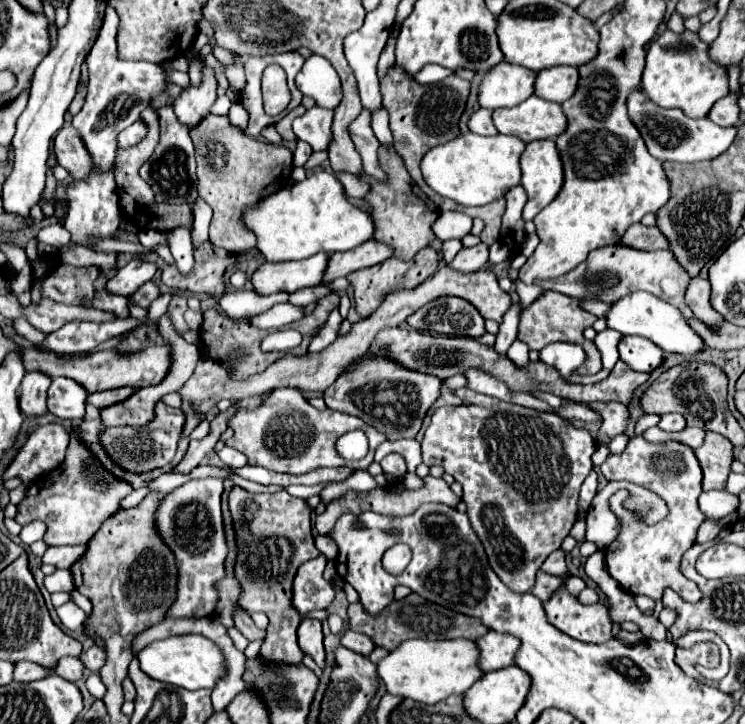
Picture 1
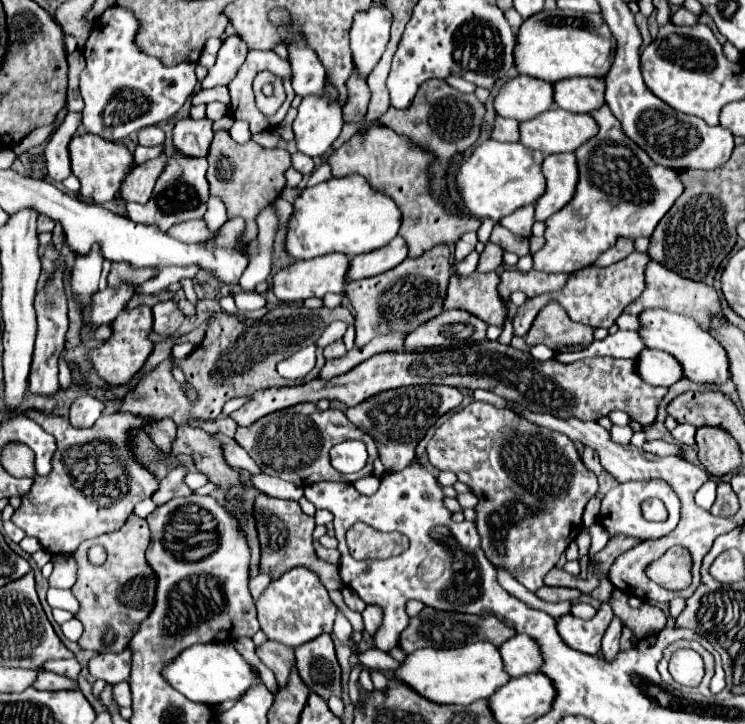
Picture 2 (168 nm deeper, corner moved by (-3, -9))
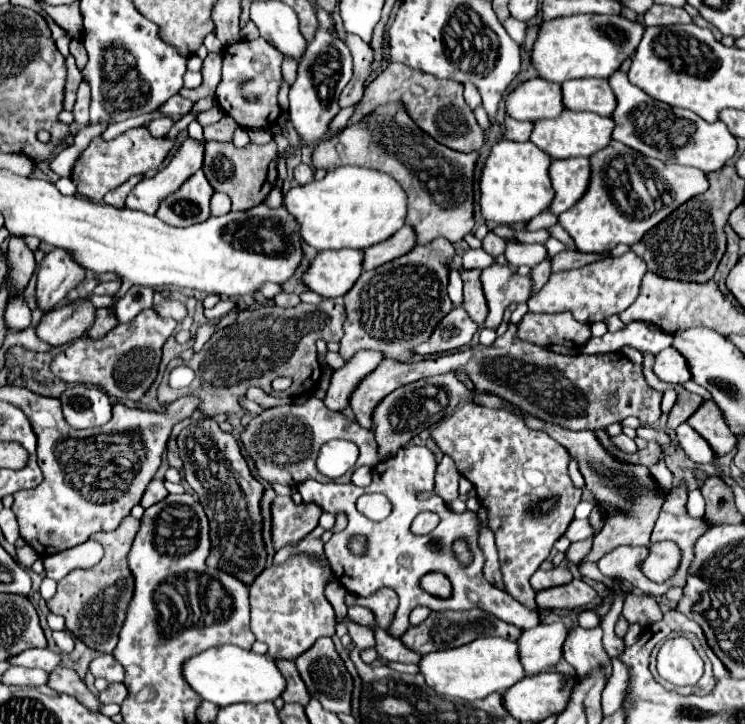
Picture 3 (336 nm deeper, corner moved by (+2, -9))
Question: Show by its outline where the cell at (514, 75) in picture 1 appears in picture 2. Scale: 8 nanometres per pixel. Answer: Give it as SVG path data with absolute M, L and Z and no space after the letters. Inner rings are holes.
M515 76L509 78L495 96L493 108L503 118L527 120L549 110L553 104L553 86L539 78Z

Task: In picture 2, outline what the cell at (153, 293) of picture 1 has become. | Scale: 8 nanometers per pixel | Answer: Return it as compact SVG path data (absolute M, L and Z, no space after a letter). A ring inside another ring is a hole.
M149 306L123 310L113 320L111 338L101 348L95 348L91 352L91 362L93 362L95 370L99 372L99 376L105 378L105 382L109 382L113 386L127 384L131 380L131 376L141 370L141 366L145 364L145 360L147 360L147 356L151 354L151 348L153 348L153 344L147 340L151 326L153 326L153 314L151 314Z

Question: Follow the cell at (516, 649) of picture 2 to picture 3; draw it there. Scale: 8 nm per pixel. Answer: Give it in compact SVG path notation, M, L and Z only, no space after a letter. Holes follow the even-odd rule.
M564 622L538 624L522 630L518 638L520 658L526 674L540 674L554 668L562 658L562 644L568 636Z

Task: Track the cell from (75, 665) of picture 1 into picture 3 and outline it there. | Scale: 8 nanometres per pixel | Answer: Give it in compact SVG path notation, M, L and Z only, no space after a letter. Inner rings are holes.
M30 648L28 652L20 652L18 656L10 656L8 660L12 666L26 666L26 668L42 668L52 672L60 664L60 656L48 648Z

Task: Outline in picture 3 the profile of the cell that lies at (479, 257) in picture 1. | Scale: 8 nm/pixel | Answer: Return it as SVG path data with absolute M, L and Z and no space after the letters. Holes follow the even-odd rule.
M488 232L488 236L482 240L482 248L488 254L492 254L492 256L498 258L504 252L504 248L506 248L506 240L502 240L500 236L496 236L494 232Z

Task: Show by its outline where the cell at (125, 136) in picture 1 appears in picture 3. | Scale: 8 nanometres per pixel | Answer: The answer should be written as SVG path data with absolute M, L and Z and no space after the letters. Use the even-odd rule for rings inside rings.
M160 116L160 118L154 118L154 120L150 122L148 128L150 128L152 136L166 136L168 130L172 128L172 124L174 124L172 118L168 118L168 116Z

